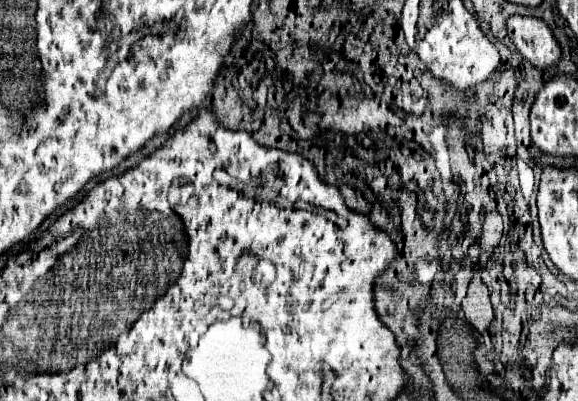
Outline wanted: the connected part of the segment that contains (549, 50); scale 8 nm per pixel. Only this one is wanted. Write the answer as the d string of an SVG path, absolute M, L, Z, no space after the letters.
M512 16L506 22L508 34L518 52L538 68L548 68L560 60L560 46L550 28L530 16Z

